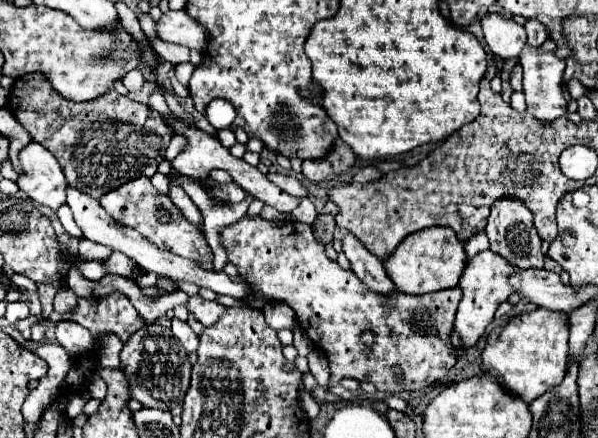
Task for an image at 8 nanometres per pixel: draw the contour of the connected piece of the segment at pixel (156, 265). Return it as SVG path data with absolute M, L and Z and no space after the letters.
M68 186L66 188L66 194L68 194L68 206L72 208L72 214L74 214L74 220L76 224L80 226L84 238L92 240L92 242L98 242L98 244L104 244L108 246L110 250L118 250L118 252L124 252L128 258L136 260L140 268L144 268L146 272L154 272L158 276L168 276L168 278L174 278L174 280L184 280L184 282L192 282L196 286L204 286L204 288L210 288L214 290L216 294L226 294L226 296L234 296L234 298L246 298L248 296L248 288L244 284L244 280L240 276L226 276L224 272L214 272L214 270L204 270L198 266L198 262L194 260L188 260L188 258L180 258L180 256L174 256L170 252L164 252L164 250L158 250L154 244L150 244L148 240L144 240L134 228L128 228L128 226L120 226L116 224L108 214L106 210L100 206L98 200L94 200L92 196L88 194L82 194L80 190Z

